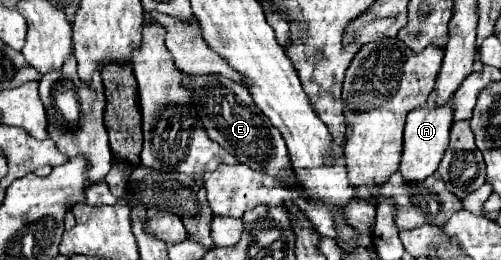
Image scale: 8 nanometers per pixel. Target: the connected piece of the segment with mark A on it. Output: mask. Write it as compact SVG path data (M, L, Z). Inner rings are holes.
M428 102L426 106L420 106L420 108L414 108L412 112L408 112L406 128L404 128L404 154L402 154L402 162L400 162L400 172L406 182L424 180L436 172L436 168L444 156L444 150L448 148L452 120L454 120L452 102L446 102L444 106Z

